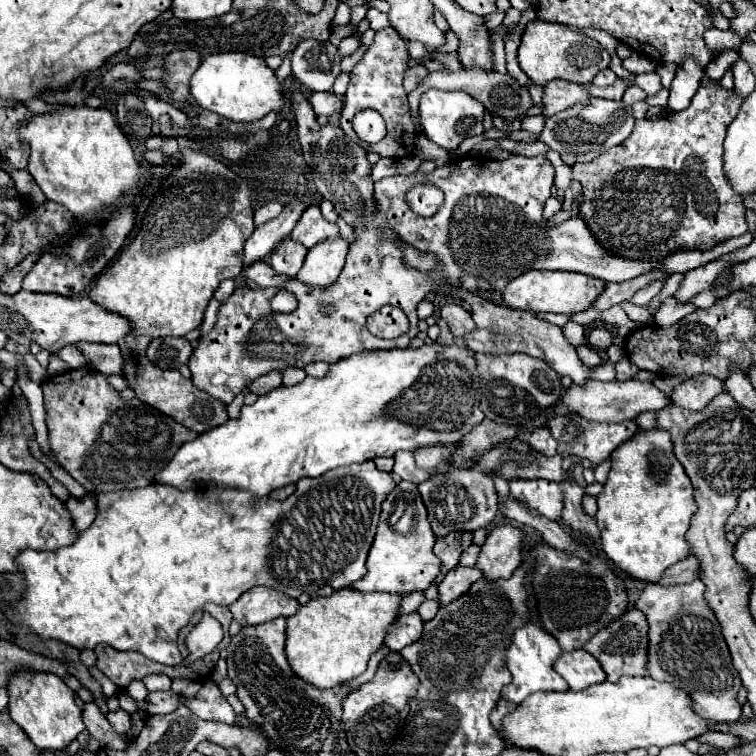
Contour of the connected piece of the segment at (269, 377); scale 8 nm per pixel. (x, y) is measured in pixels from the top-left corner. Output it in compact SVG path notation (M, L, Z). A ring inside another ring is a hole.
M271 371L271 373L261 375L259 379L255 379L255 381L249 385L249 389L251 389L253 393L257 393L257 395L265 395L265 393L277 389L277 387L281 385L281 381L283 381L281 371Z

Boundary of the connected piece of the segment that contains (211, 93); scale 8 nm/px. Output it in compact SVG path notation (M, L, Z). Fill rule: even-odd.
M213 53L205 57L191 77L189 91L201 109L231 121L255 121L269 111L281 111L283 107L283 87L277 83L273 69L265 65L265 59L255 55Z

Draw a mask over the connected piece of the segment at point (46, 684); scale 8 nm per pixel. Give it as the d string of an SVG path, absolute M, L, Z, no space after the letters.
M23 671L23 675L15 675L15 679L11 679L7 691L9 715L23 727L23 731L39 749L65 749L85 729L81 721L81 709L75 703L75 691L71 691L65 681L53 673Z

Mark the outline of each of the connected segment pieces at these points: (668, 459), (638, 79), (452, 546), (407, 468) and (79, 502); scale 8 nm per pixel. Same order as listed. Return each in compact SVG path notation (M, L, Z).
M639 431L635 439L615 449L611 459L609 479L597 495L599 511L595 517L601 529L601 549L609 561L633 579L659 583L665 569L691 555L691 543L685 539L689 519L695 513L691 481L673 455L667 431Z
M645 73L645 75L635 75L635 85L641 87L647 95L655 95L661 89L661 81L657 73Z
M455 531L443 539L435 541L433 553L443 561L447 569L453 569L459 565L461 553L471 545L471 533L467 531Z
M397 451L393 459L395 459L393 473L397 473L401 479L411 483L421 483L427 479L427 473L415 465L413 451Z
M87 493L83 499L75 499L71 497L67 503L65 503L67 511L71 513L71 519L73 519L73 527L77 531L83 531L87 529L95 515L97 515L97 509L95 509L95 495L93 493Z

